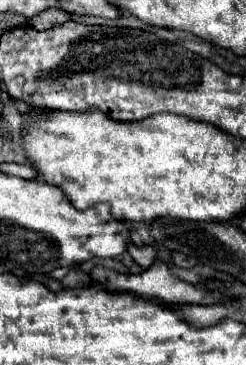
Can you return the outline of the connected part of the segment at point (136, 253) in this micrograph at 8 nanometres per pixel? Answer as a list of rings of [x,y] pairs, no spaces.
[[[130,242],[128,244],[127,252],[131,255],[134,262],[143,269],[149,268],[156,259],[156,247],[152,245],[136,247]]]

